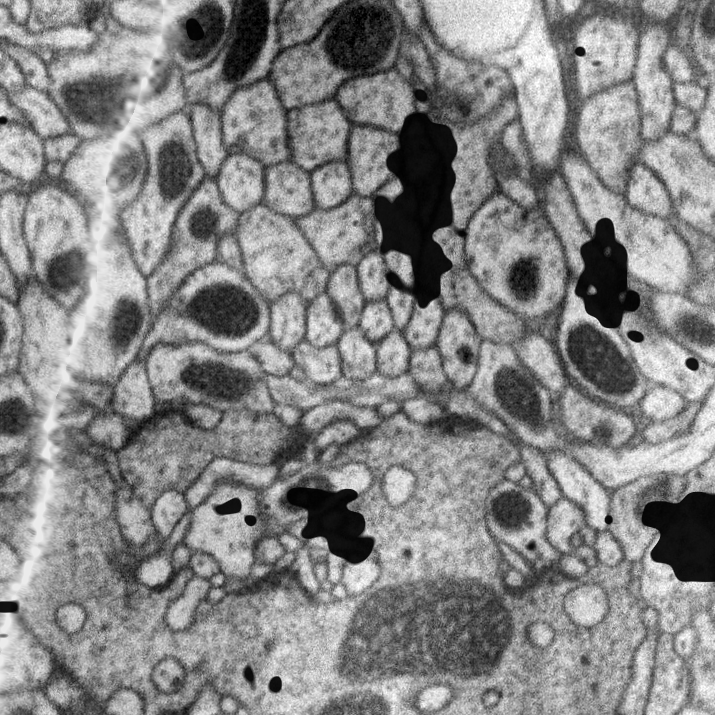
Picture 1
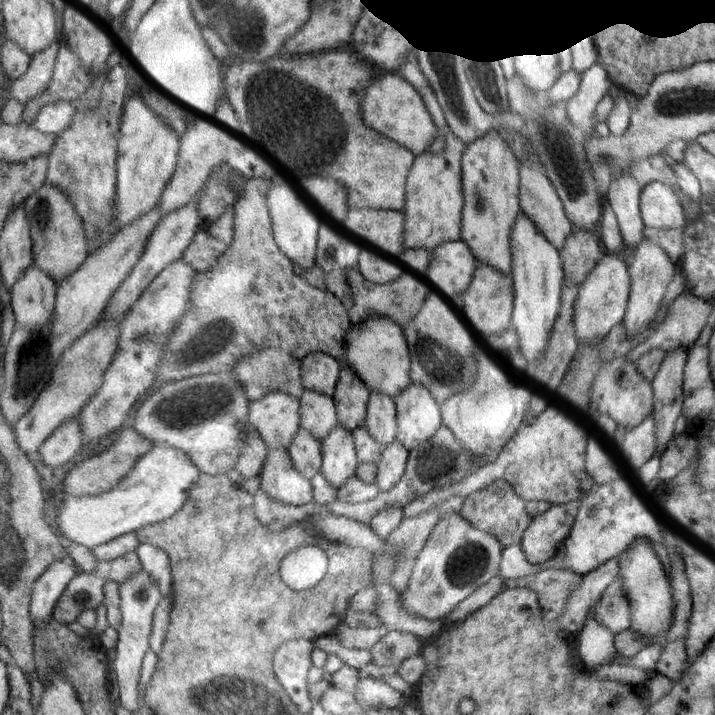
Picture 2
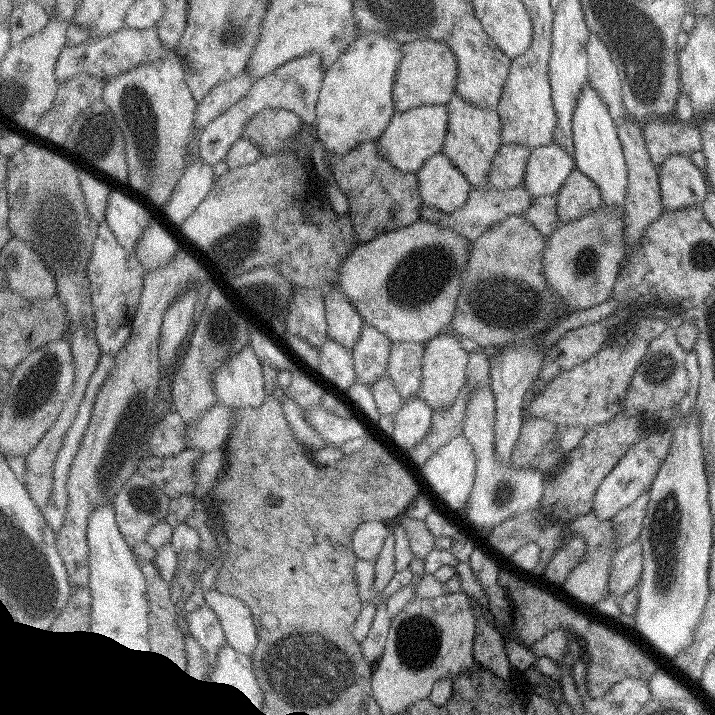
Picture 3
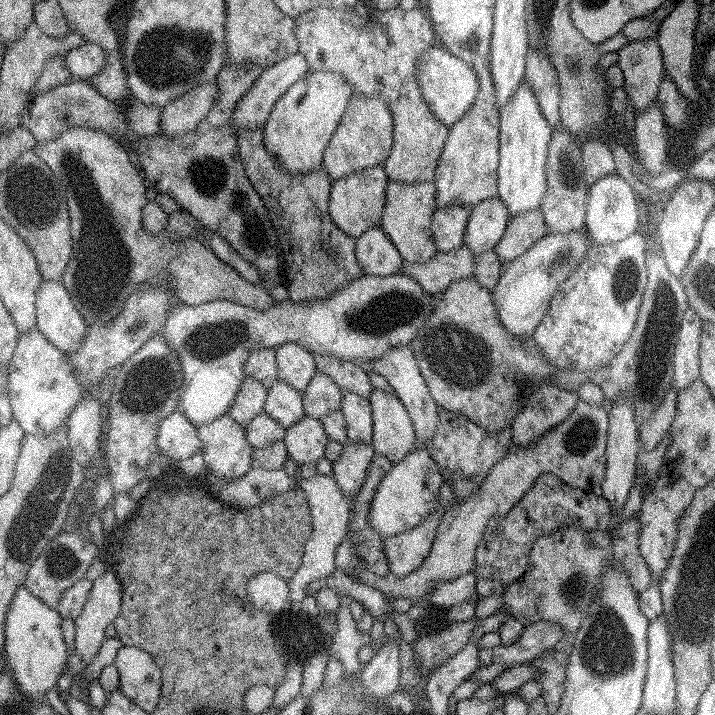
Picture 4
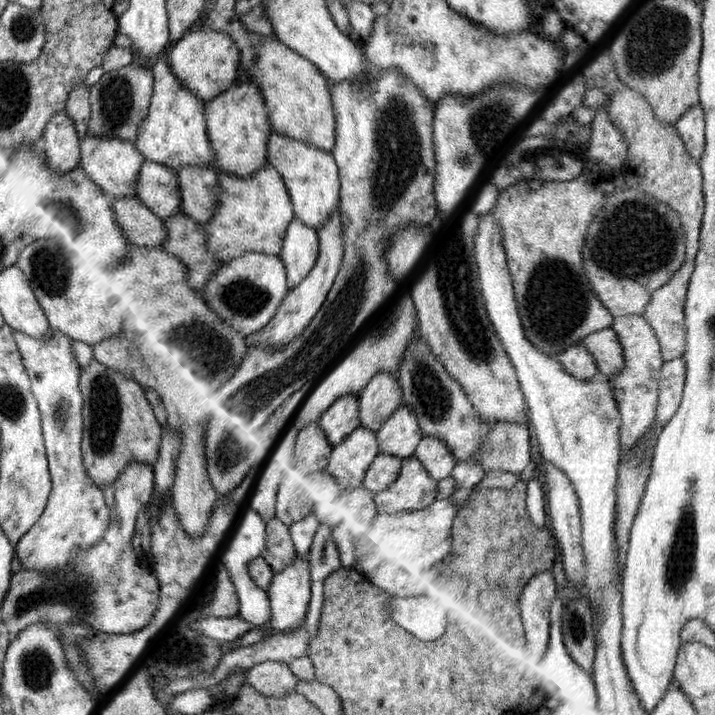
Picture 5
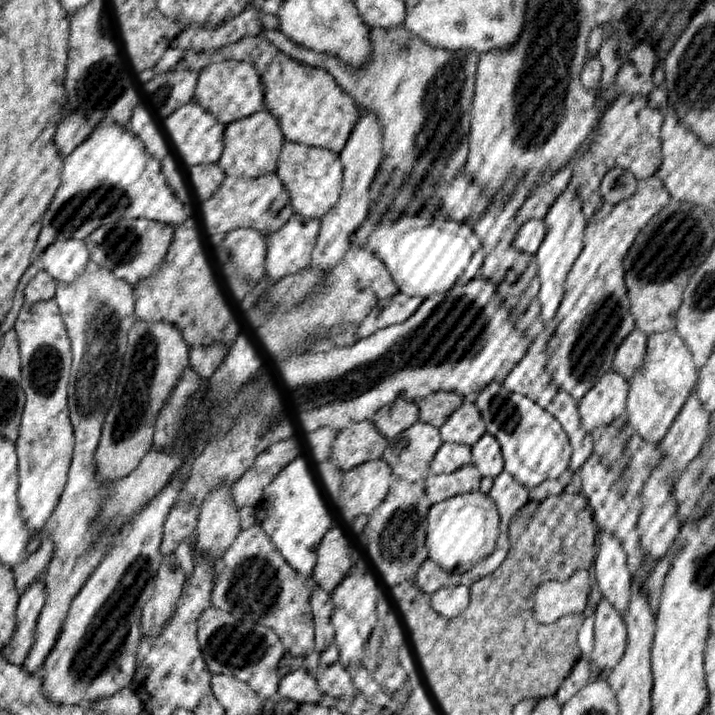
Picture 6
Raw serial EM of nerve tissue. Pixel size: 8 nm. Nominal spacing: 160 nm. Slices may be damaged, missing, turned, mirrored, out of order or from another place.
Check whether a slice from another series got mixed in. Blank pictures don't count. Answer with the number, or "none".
none

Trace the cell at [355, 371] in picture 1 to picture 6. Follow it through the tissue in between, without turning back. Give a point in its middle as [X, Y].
[368, 484]

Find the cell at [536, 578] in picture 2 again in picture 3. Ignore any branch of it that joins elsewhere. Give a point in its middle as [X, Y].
[561, 565]

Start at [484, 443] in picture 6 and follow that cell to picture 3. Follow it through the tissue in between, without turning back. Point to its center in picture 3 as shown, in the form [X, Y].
[240, 382]

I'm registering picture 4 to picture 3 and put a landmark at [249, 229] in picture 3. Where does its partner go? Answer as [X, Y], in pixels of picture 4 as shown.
[194, 279]

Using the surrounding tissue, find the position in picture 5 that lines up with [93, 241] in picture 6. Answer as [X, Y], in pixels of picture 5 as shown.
[23, 263]

